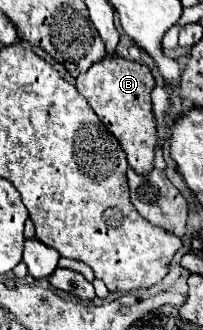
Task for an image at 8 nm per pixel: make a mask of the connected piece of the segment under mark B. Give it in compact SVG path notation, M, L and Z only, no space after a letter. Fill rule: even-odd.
M104 56L100 62L92 64L88 72L76 78L76 88L88 100L104 126L118 138L128 156L130 168L138 174L148 174L152 170L154 148L158 144L156 120L150 104L150 92L154 88L154 76L150 68L140 62Z

